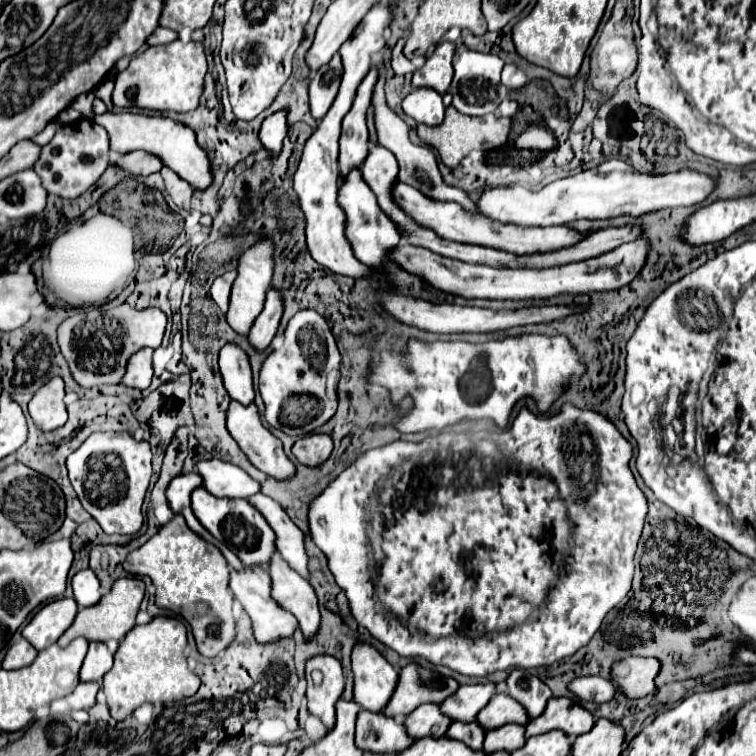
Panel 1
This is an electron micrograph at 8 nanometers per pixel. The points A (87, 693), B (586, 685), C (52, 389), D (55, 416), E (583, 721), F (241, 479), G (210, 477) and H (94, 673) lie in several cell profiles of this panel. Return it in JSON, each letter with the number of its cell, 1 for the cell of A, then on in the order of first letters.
{"A":1,"B":2,"C":3,"D":3,"E":4,"F":5,"G":5,"H":6}

